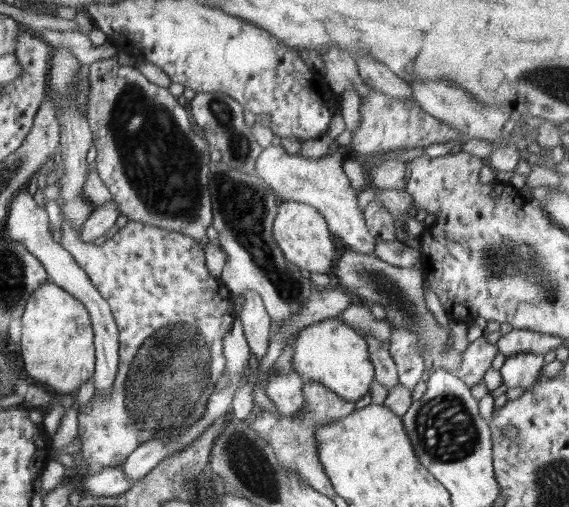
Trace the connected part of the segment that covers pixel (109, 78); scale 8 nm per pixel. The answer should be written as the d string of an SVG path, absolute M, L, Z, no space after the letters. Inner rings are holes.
M103 58L93 62L88 70L88 80L90 81L91 89L87 96L86 117L92 131L93 143L97 149L97 171L103 184L109 189L114 202L116 203L120 214L124 215L129 221L135 221L150 226L157 226L169 232L177 232L182 235L187 235L199 245L209 244L207 237L207 228L212 225L212 204L211 195L209 192L209 172L210 172L210 146L205 137L200 137L192 130L193 120L189 119L189 113L183 105L177 102L177 98L169 92L169 88L157 86L155 83L149 82L145 75L141 74L140 70L135 66L121 66L117 63L117 58Z

